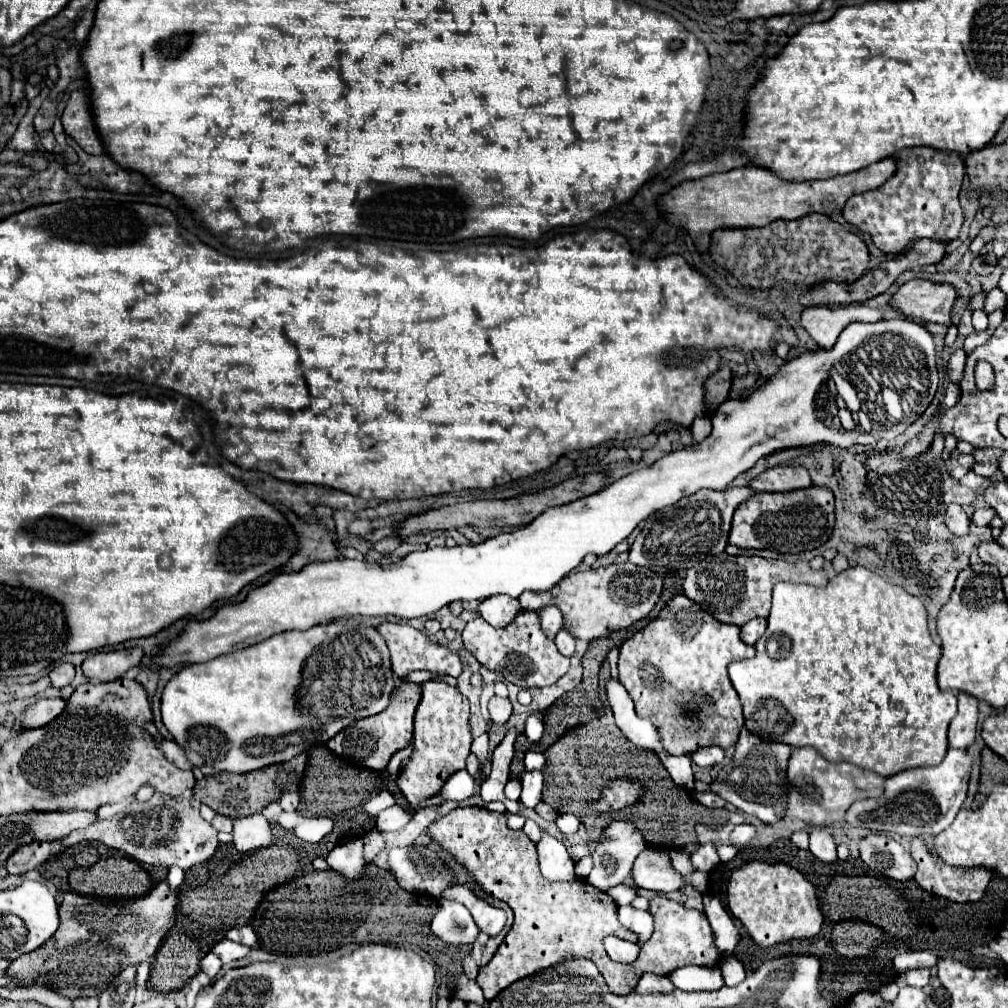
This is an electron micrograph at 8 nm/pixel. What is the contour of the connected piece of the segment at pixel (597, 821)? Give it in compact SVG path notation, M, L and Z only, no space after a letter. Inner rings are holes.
M605 712L601 718L569 730L561 740L545 750L545 758L547 764L543 768L543 802L551 804L557 812L575 814L587 828L591 840L601 840L603 830L611 822L623 820L631 822L643 834L649 846L653 844L653 848L679 850L691 842L697 842L697 824L703 824L707 828L721 828L729 818L729 812L725 808L709 810L695 802L685 788L675 786L669 778L669 772L665 770L665 766L661 766L661 760L655 754L639 750L621 734L611 712ZM617 778L625 778L627 782L641 782L645 786L641 800L617 812L597 812L589 808L589 802L601 798L605 784Z

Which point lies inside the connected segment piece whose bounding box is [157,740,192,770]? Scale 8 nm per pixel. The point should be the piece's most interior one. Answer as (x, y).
(175, 755)

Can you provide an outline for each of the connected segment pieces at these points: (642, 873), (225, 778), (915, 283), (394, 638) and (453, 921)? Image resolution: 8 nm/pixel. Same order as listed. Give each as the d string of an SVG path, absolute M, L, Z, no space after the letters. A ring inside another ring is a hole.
M647 848L637 856L633 864L633 878L639 888L647 888L647 890L671 892L683 886L691 886L697 892L705 894L709 872L695 870L693 874L687 874L687 876L677 874L677 870L673 870L673 864L667 852Z
M299 754L295 758L291 758L289 762L281 762L281 764L273 764L249 774L229 774L229 772L221 772L215 776L205 776L201 780L197 780L195 788L193 788L193 796L201 802L211 806L217 814L229 816L229 818L241 818L241 816L253 816L259 814L267 804L277 802L281 798L283 792L297 792L303 780L303 772L305 772L305 762L307 756Z
M909 280L895 292L891 304L897 306L905 316L949 324L955 300L957 288L953 284L937 284L931 280Z
M381 622L379 626L375 626L377 632L385 638L385 644L389 648L391 654L391 670L397 678L405 678L407 674L415 672L415 670L427 670L431 674L449 674L453 678L457 678L461 674L461 660L455 652L447 650L445 646L431 642L429 638L425 638L423 632L411 628L409 624L397 624L397 622Z
M441 902L439 912L431 920L431 930L447 944L473 944L479 928L469 910L459 902Z

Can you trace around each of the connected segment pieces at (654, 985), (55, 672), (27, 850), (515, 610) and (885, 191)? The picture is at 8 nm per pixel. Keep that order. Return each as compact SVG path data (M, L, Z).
M643 974L641 980L635 986L637 992L673 992L675 986L669 982L667 976L657 976L657 974Z
M69 662L57 664L57 666L51 670L49 678L51 678L51 684L53 684L55 688L63 688L63 686L67 686L67 684L73 682L73 678L75 678L75 668L73 668L73 664L69 664Z
M33 842L33 844L25 844L21 846L21 850L17 850L7 862L5 868L9 874L25 874L33 868L39 868L41 864L45 864L49 858L53 858L57 852L61 852L63 846L61 842Z
M493 596L493 598L483 600L477 606L477 612L491 626L503 628L503 626L507 626L521 612L521 606L519 606L519 602L515 598L509 598L509 596Z
M909 148L895 154L897 172L881 188L851 196L843 208L849 224L871 234L875 246L887 254L899 254L909 242L919 238L953 240L957 238L963 212L959 192L965 178L961 156L933 148Z

